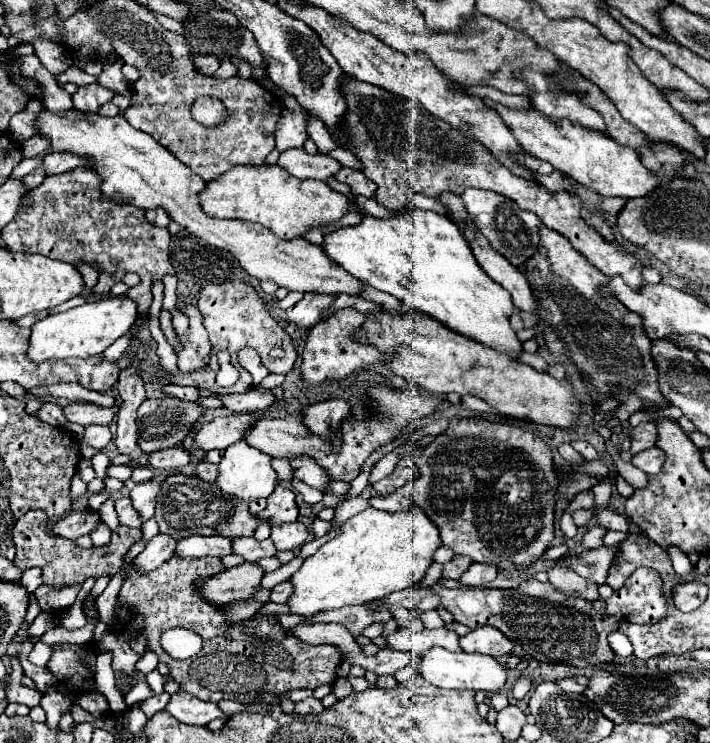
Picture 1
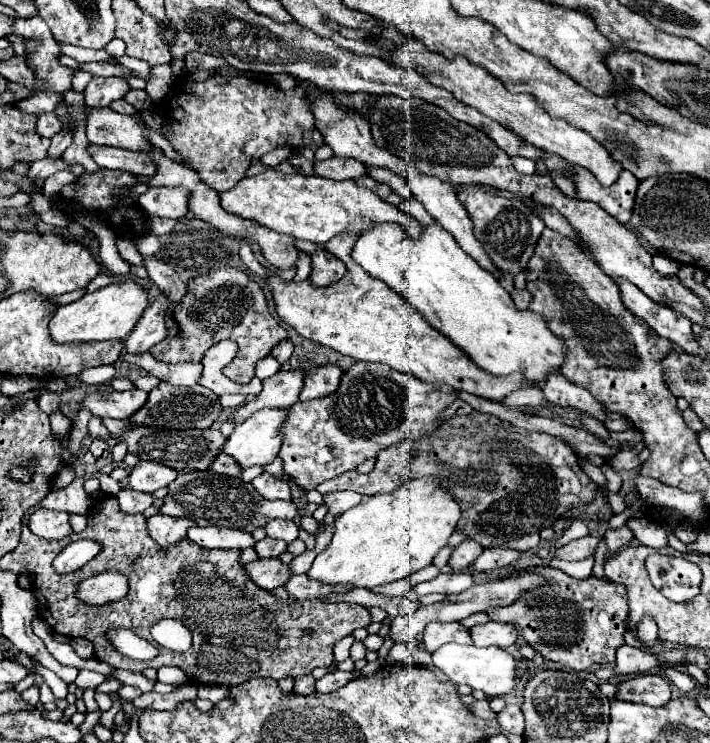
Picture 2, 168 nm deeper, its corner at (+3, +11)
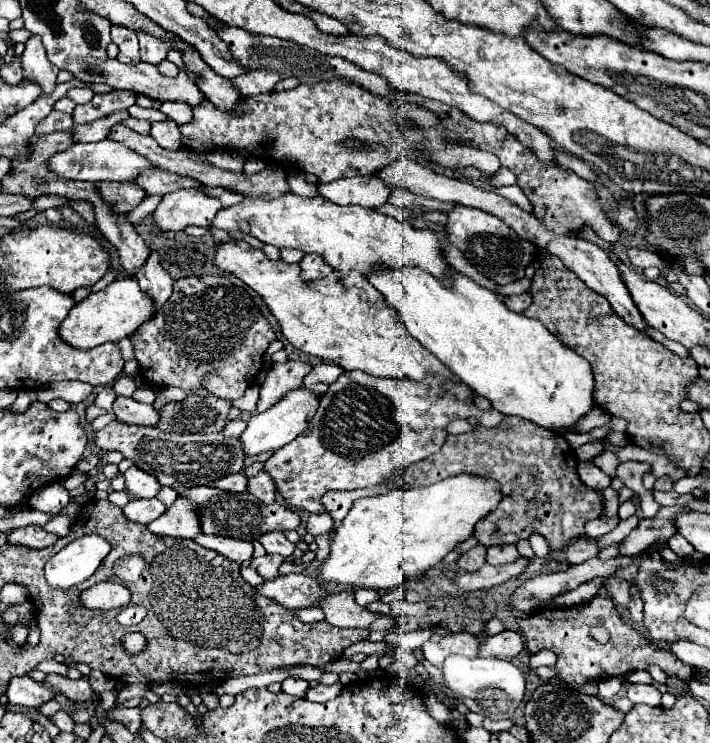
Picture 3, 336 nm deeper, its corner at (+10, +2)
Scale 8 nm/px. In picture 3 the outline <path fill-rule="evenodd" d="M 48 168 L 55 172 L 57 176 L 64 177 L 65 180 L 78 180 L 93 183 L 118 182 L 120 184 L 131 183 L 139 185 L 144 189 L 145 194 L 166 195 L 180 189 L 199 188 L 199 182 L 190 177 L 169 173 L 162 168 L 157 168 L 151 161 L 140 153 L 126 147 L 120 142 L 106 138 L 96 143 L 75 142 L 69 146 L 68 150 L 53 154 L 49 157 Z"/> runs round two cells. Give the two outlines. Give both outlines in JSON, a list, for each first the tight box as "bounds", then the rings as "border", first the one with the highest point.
[{"bounds":[48,138,157,184],"border":[[[106,138],[96,143],[75,142],[69,146],[68,150],[53,154],[49,157],[48,168],[55,172],[57,176],[64,177],[65,180],[78,180],[93,183],[99,182],[118,182],[120,184],[137,181],[137,177],[146,169],[157,168],[151,161],[140,153],[126,147],[120,142]]]},{"bounds":[135,168,199,195],"border":[[[162,168],[146,169],[137,177],[135,185],[144,189],[145,194],[150,195],[166,195],[180,189],[199,188],[199,182],[190,177],[169,173]]]}]

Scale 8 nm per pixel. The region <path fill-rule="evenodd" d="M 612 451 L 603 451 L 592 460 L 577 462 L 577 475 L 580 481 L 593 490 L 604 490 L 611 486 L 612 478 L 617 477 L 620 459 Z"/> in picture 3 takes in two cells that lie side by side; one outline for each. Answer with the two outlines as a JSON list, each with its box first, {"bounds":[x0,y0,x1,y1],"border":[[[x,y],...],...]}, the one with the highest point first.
[{"bounds":[592,451,620,477],"border":[[[603,451],[600,455],[593,457],[592,463],[595,463],[599,469],[608,474],[608,477],[617,477],[617,466],[620,465],[620,459],[612,451]]]},{"bounds":[577,460,612,490],"border":[[[592,460],[577,462],[577,475],[580,481],[593,490],[604,490],[611,486],[612,478],[599,469]]]}]

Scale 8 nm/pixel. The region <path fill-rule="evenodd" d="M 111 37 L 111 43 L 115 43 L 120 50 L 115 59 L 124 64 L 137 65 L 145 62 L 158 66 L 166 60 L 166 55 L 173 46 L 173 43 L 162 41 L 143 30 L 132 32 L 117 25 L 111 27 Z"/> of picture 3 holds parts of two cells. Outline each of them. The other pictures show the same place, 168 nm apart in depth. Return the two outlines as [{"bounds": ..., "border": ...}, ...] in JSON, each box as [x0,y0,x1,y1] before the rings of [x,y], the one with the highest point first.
[{"bounds":[111,25,141,65],"border":[[[113,25],[111,27],[111,37],[111,43],[115,43],[120,50],[115,59],[118,59],[120,63],[132,65],[137,65],[141,62],[137,32]]]},{"bounds":[137,30,173,66],"border":[[[143,30],[137,32],[139,39],[139,53],[141,62],[158,66],[162,61],[166,60],[166,55],[172,49],[173,43],[162,41],[152,34],[144,33]]]}]

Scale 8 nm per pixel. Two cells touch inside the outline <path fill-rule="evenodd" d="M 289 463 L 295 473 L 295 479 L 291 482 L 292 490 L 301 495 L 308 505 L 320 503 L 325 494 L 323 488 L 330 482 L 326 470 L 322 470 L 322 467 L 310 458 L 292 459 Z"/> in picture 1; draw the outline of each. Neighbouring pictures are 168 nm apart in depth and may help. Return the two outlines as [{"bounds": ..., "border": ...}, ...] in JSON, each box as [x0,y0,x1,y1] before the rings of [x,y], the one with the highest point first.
[{"bounds":[289,458,330,491],"border":[[[297,458],[289,460],[289,463],[294,470],[295,478],[300,479],[302,483],[306,483],[310,487],[314,487],[314,489],[323,491],[327,482],[330,482],[326,470],[322,470],[322,467],[319,467],[314,459]]]},{"bounds":[292,479,324,505],"border":[[[293,479],[292,482],[292,490],[302,496],[305,503],[308,505],[314,505],[320,503],[322,501],[322,497],[324,497],[323,491],[319,491],[318,489],[314,489],[314,487],[310,487],[306,485],[306,483],[302,483],[300,479]]]}]

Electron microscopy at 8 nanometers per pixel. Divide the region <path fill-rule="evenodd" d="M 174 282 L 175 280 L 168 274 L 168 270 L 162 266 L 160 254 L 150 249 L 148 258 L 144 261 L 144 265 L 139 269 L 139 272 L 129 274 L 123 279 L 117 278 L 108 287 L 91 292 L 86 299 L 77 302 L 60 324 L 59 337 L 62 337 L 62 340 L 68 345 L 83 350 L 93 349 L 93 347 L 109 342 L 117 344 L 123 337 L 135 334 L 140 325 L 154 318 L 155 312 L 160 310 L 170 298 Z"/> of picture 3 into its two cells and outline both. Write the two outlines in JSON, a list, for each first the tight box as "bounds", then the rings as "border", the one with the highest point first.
[{"bounds":[133,249,175,310],"border":[[[150,249],[144,265],[133,275],[138,280],[140,289],[154,300],[156,310],[160,310],[170,298],[175,282],[162,266],[160,254]]]},{"bounds":[59,274,157,350],"border":[[[133,274],[117,278],[108,287],[91,292],[83,301],[70,309],[59,327],[59,337],[78,349],[88,350],[104,343],[118,343],[123,337],[135,334],[140,325],[154,318],[157,312],[154,300],[140,289]]]}]

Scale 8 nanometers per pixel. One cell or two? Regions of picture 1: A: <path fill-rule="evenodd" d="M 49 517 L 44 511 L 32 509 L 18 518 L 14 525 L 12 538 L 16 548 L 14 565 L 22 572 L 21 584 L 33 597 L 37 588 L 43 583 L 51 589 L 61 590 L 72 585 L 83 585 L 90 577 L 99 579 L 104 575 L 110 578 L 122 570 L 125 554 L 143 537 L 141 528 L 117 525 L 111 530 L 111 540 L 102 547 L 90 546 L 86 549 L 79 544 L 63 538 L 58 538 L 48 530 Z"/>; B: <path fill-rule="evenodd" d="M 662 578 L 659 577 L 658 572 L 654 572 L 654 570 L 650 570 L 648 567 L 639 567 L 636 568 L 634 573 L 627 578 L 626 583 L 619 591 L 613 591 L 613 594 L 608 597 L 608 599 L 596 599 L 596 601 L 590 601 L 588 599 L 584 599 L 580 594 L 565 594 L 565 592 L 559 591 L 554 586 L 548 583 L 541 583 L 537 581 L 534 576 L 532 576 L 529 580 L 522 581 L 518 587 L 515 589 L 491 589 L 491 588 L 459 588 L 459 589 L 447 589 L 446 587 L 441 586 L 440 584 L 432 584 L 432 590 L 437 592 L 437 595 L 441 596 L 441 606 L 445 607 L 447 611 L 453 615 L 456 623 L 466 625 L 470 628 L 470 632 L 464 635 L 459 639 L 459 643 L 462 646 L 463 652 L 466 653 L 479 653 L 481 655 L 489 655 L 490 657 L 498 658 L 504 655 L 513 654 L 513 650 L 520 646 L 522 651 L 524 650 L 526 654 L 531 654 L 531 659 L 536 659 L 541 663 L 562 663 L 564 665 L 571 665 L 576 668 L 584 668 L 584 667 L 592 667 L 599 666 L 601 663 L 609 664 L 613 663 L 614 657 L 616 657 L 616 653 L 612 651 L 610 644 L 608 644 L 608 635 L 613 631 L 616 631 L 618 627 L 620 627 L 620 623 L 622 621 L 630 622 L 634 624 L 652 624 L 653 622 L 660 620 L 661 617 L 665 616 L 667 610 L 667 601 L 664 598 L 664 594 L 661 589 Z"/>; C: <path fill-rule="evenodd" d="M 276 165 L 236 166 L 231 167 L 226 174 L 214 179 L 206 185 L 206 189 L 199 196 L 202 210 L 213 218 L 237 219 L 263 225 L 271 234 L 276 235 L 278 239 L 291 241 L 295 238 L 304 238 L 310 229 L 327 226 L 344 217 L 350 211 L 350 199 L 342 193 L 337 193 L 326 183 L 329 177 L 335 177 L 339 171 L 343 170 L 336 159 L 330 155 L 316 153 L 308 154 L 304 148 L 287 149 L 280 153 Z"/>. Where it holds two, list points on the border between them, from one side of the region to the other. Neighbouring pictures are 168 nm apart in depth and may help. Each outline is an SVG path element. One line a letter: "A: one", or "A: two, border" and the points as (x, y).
A: two, border (23, 571), (31, 566), (37, 566), (41, 570), (40, 575), (43, 582)
B: two, border (471, 630), (485, 625), (495, 627), (505, 634), (516, 646)
C: two, border (277, 163), (298, 178), (313, 178), (325, 182)

